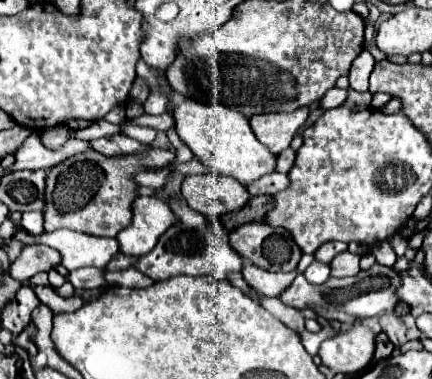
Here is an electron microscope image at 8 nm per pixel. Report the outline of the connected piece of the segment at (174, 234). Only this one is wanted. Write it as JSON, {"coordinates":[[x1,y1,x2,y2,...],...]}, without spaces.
{"coordinates":[[174,201,170,203,170,209,178,215,178,223,174,227,170,227,170,231,166,231,162,235,162,239,158,239,154,251,150,251,148,255,142,255,134,261,134,269,138,269,140,273,148,275,154,281,162,281,162,279,170,279,174,275,210,275,214,271,214,247,216,247,216,233,210,229,210,223,204,215,192,211,186,203,182,201]]}

